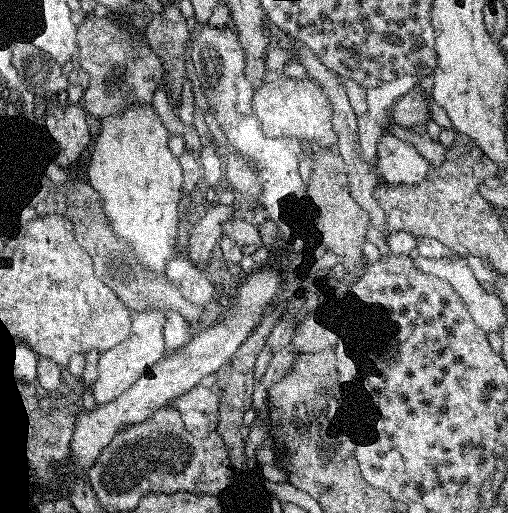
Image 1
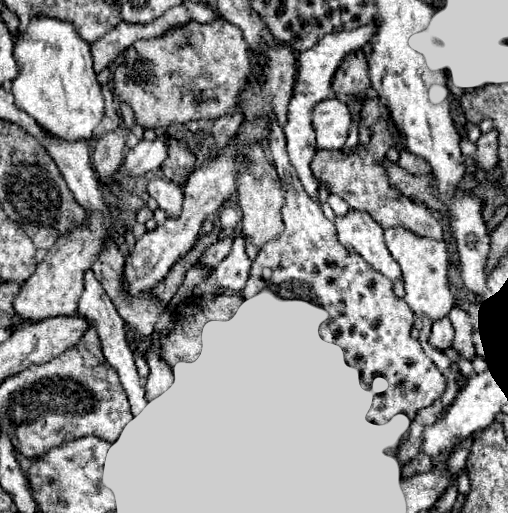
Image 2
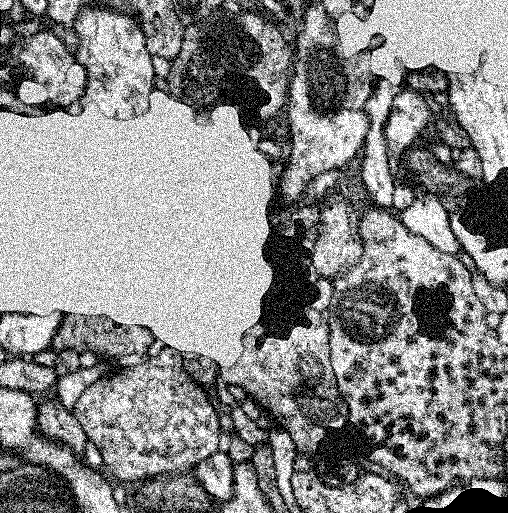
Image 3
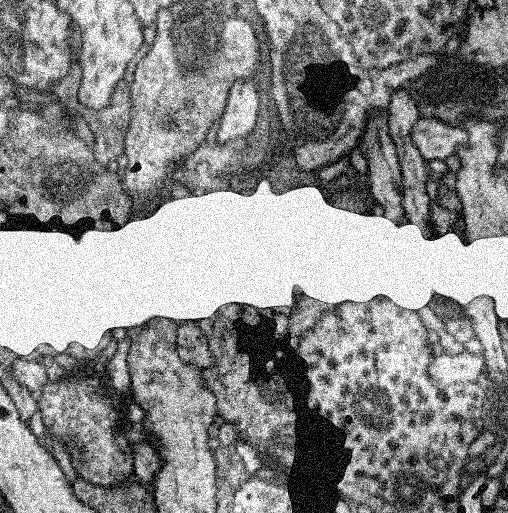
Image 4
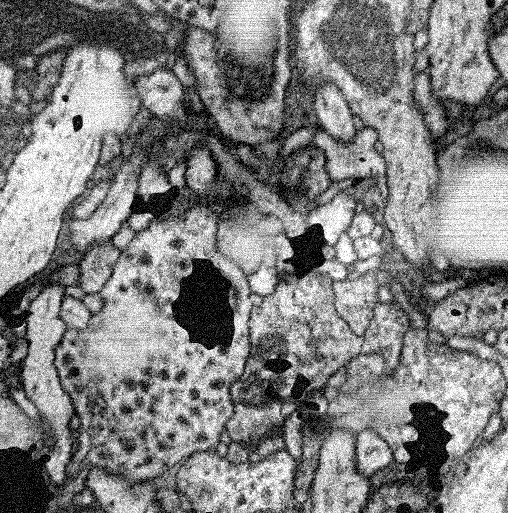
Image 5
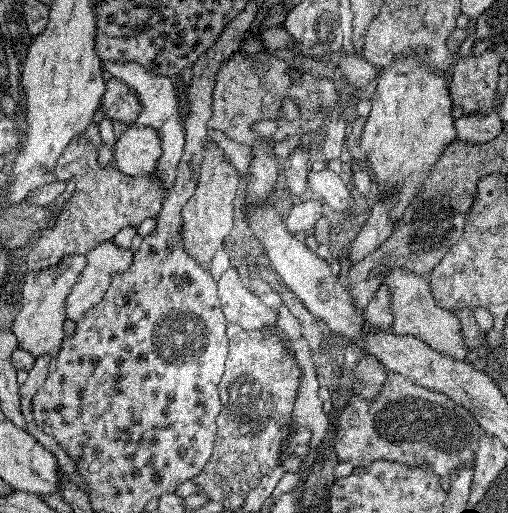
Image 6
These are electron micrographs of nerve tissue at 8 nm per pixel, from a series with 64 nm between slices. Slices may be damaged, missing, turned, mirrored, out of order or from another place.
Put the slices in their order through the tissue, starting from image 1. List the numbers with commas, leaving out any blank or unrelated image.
1, 6, 2, 3, 5, 4

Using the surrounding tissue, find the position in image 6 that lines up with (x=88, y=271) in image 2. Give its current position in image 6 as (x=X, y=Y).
(x=379, y=296)

